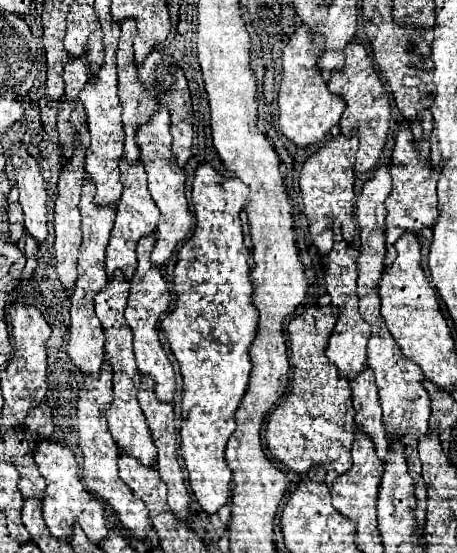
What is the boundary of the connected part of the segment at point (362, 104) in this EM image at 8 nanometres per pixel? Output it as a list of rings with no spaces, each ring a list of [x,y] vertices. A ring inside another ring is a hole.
[[[352,41],[346,45],[346,63],[340,71],[332,71],[328,79],[328,87],[332,93],[340,95],[346,101],[346,111],[342,113],[340,119],[340,129],[346,135],[348,131],[348,119],[350,119],[350,129],[358,131],[360,135],[360,149],[356,153],[356,165],[354,171],[358,175],[370,173],[382,153],[382,147],[388,137],[388,125],[390,125],[390,97],[384,89],[384,83],[374,69],[374,59],[368,55],[368,49],[364,49],[360,43]]]

